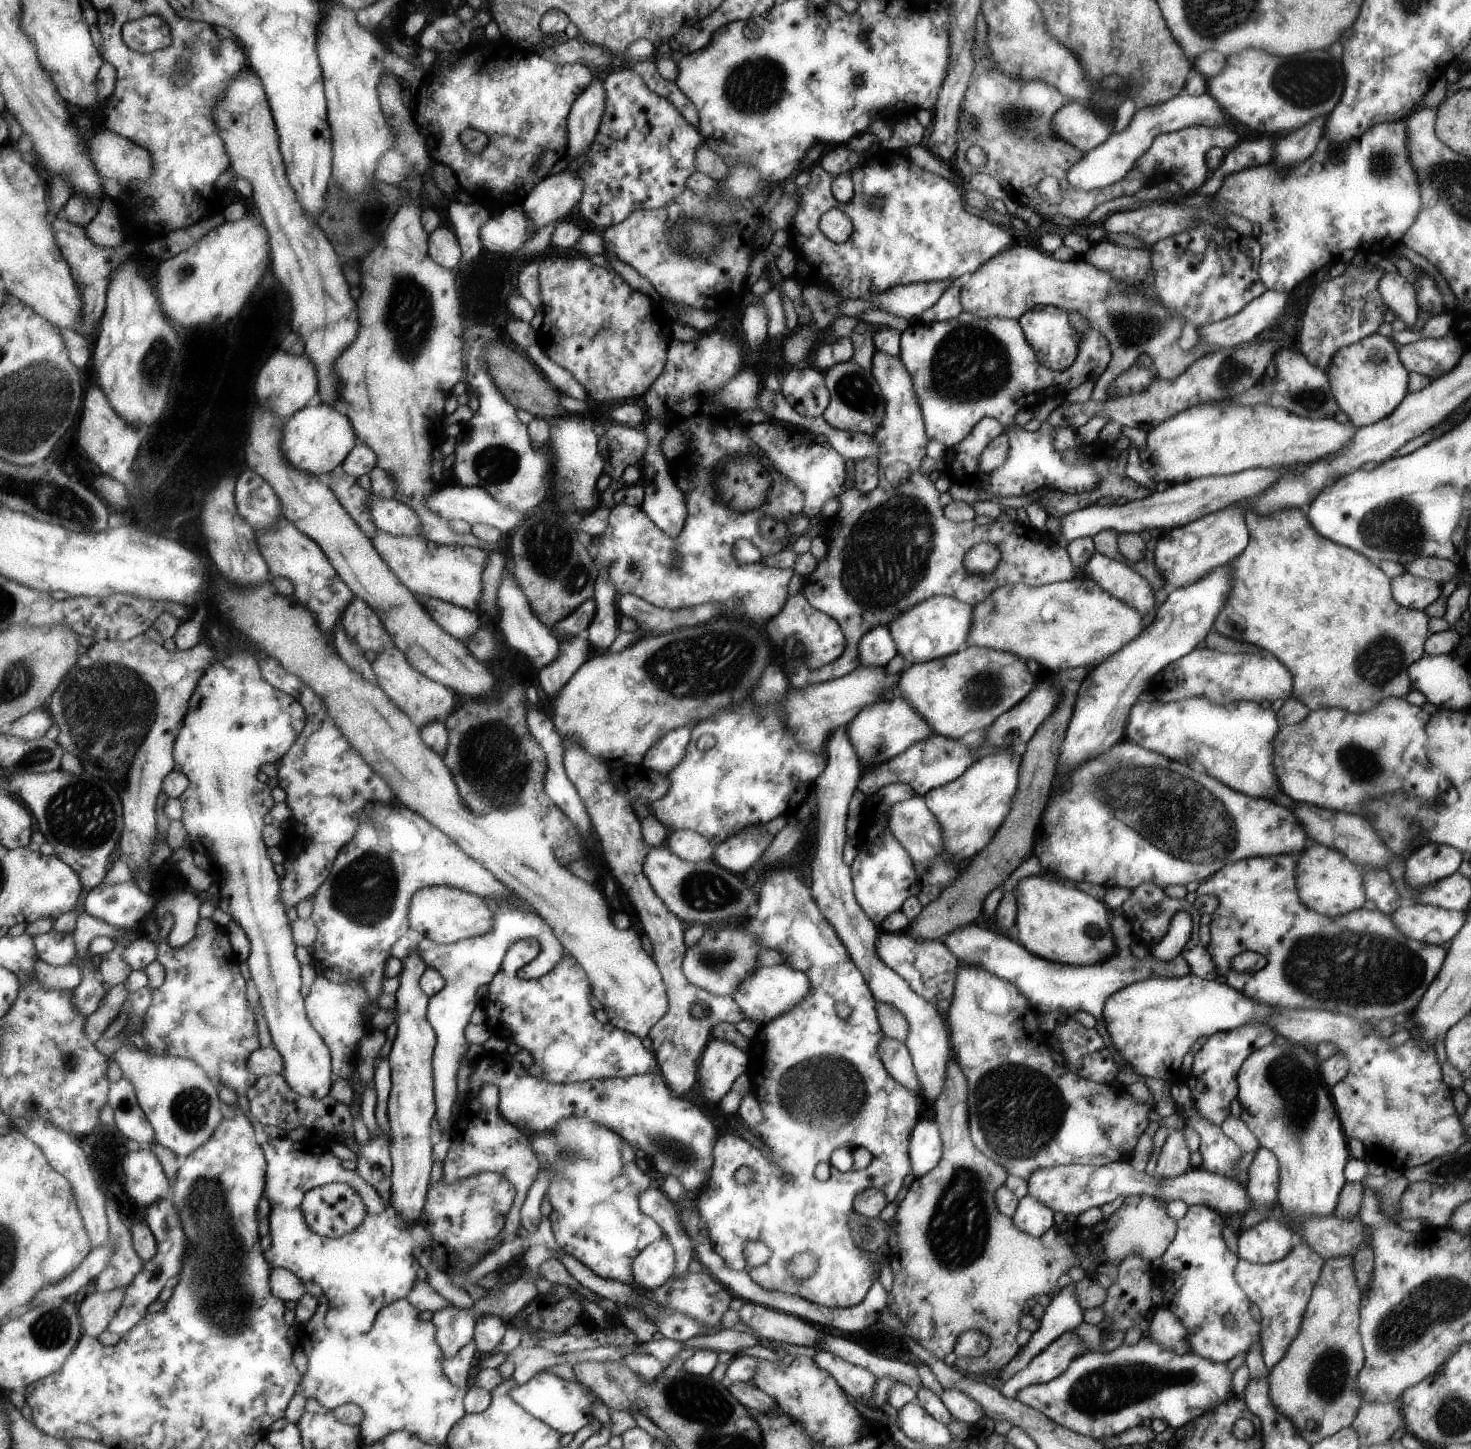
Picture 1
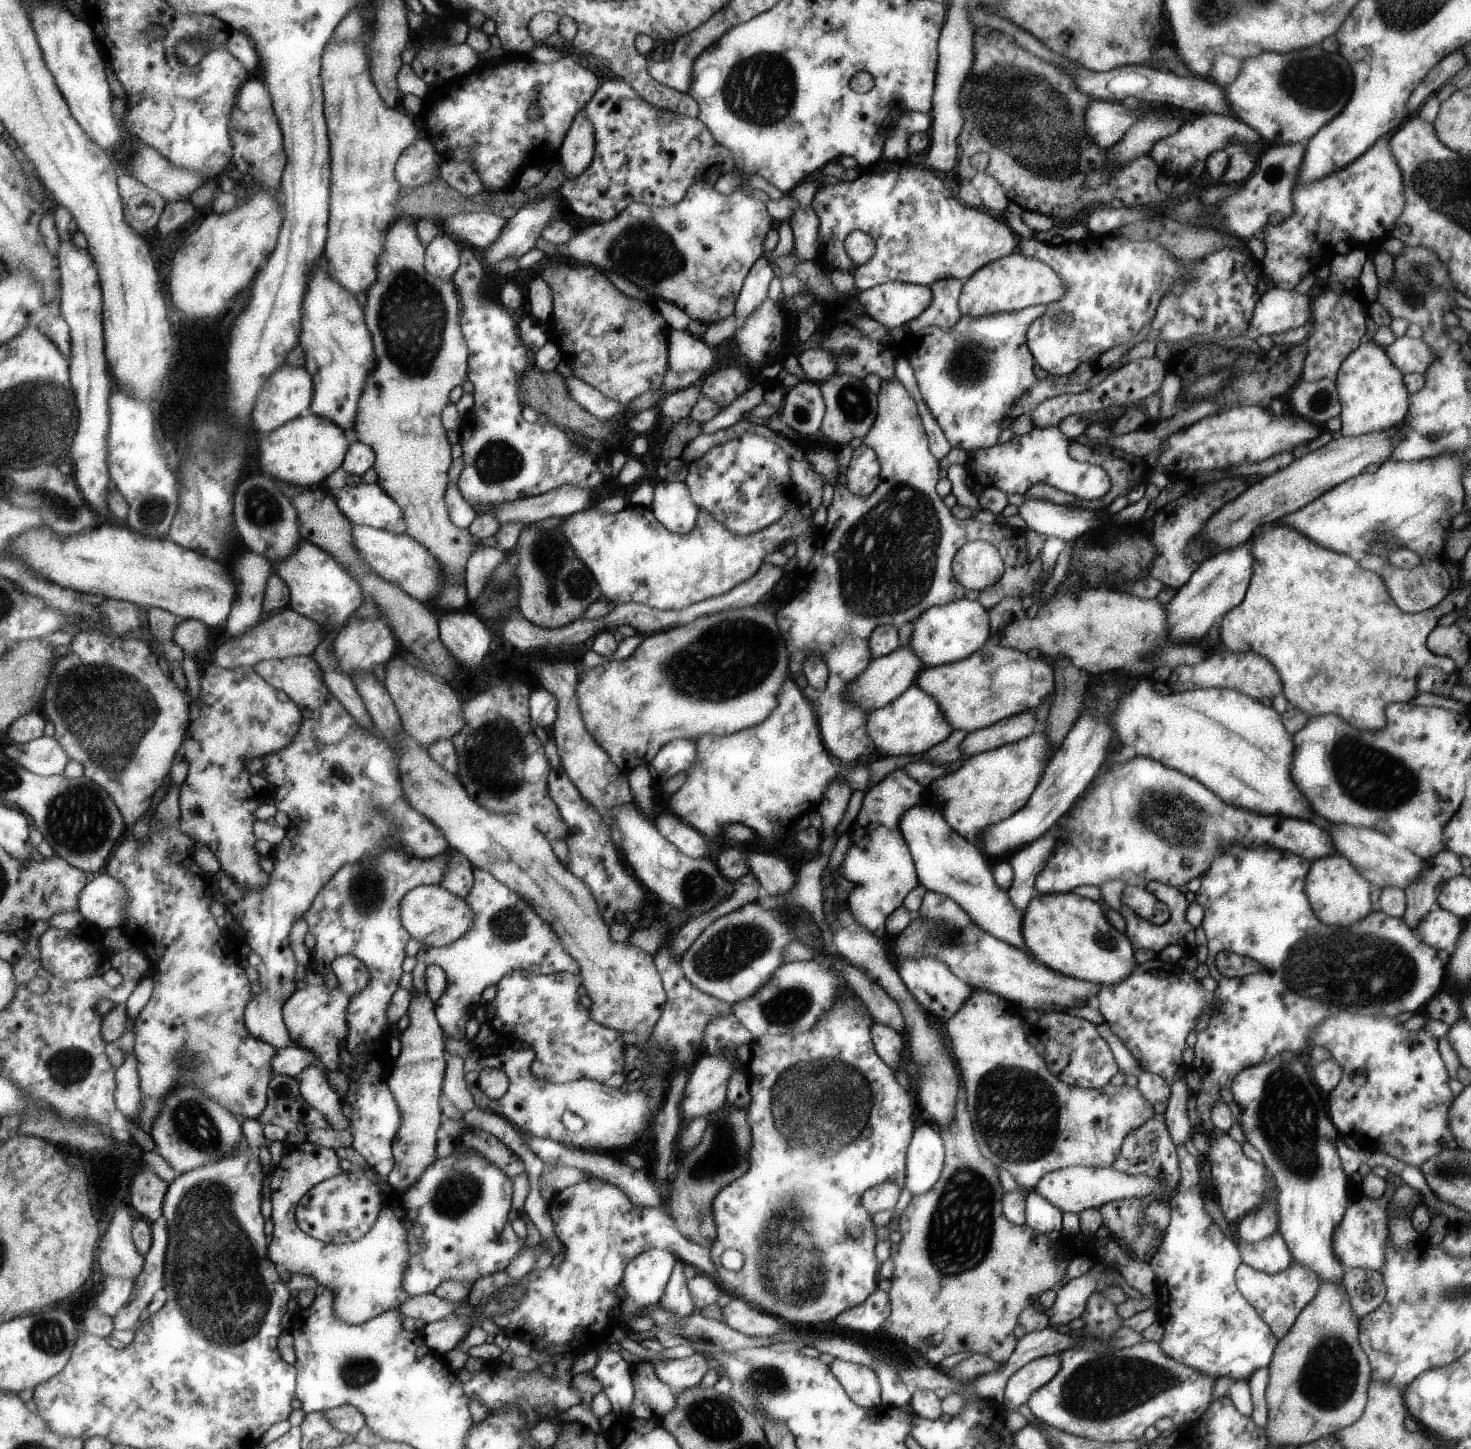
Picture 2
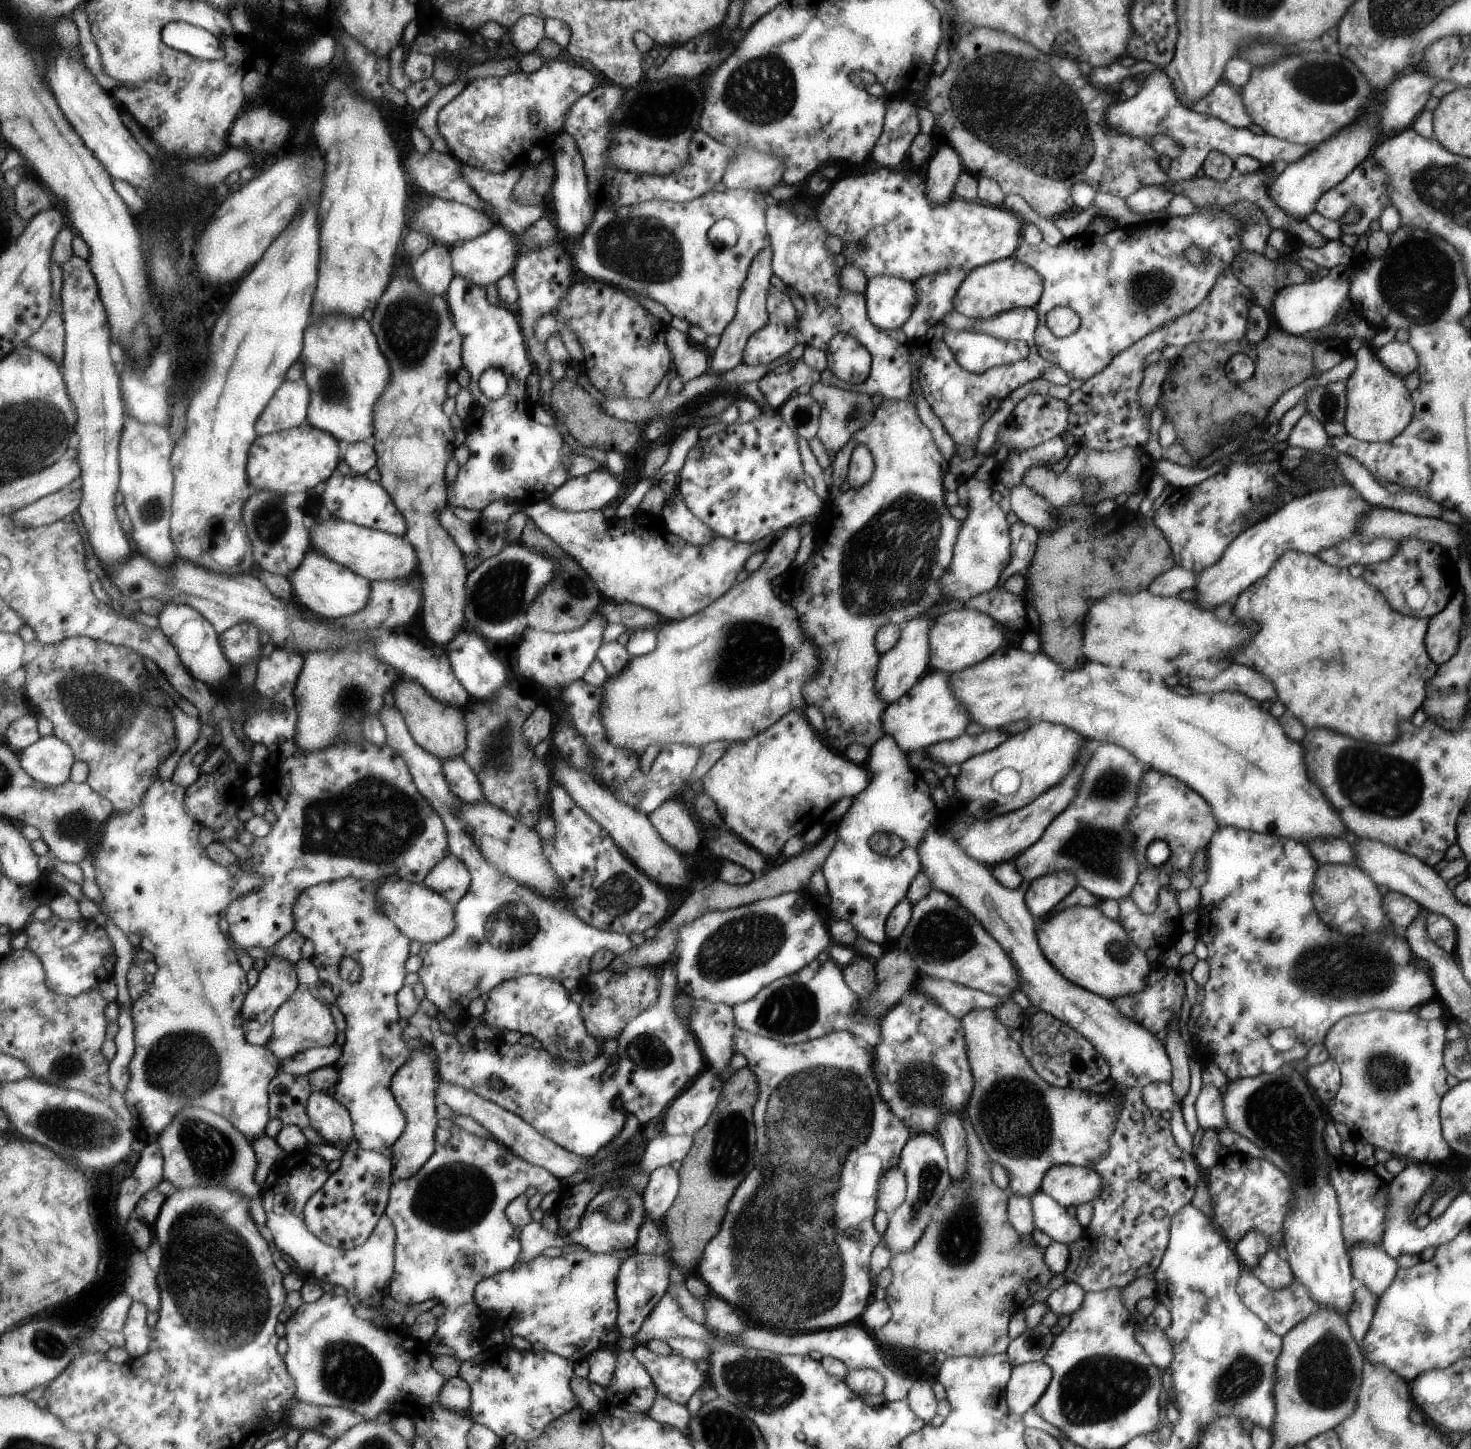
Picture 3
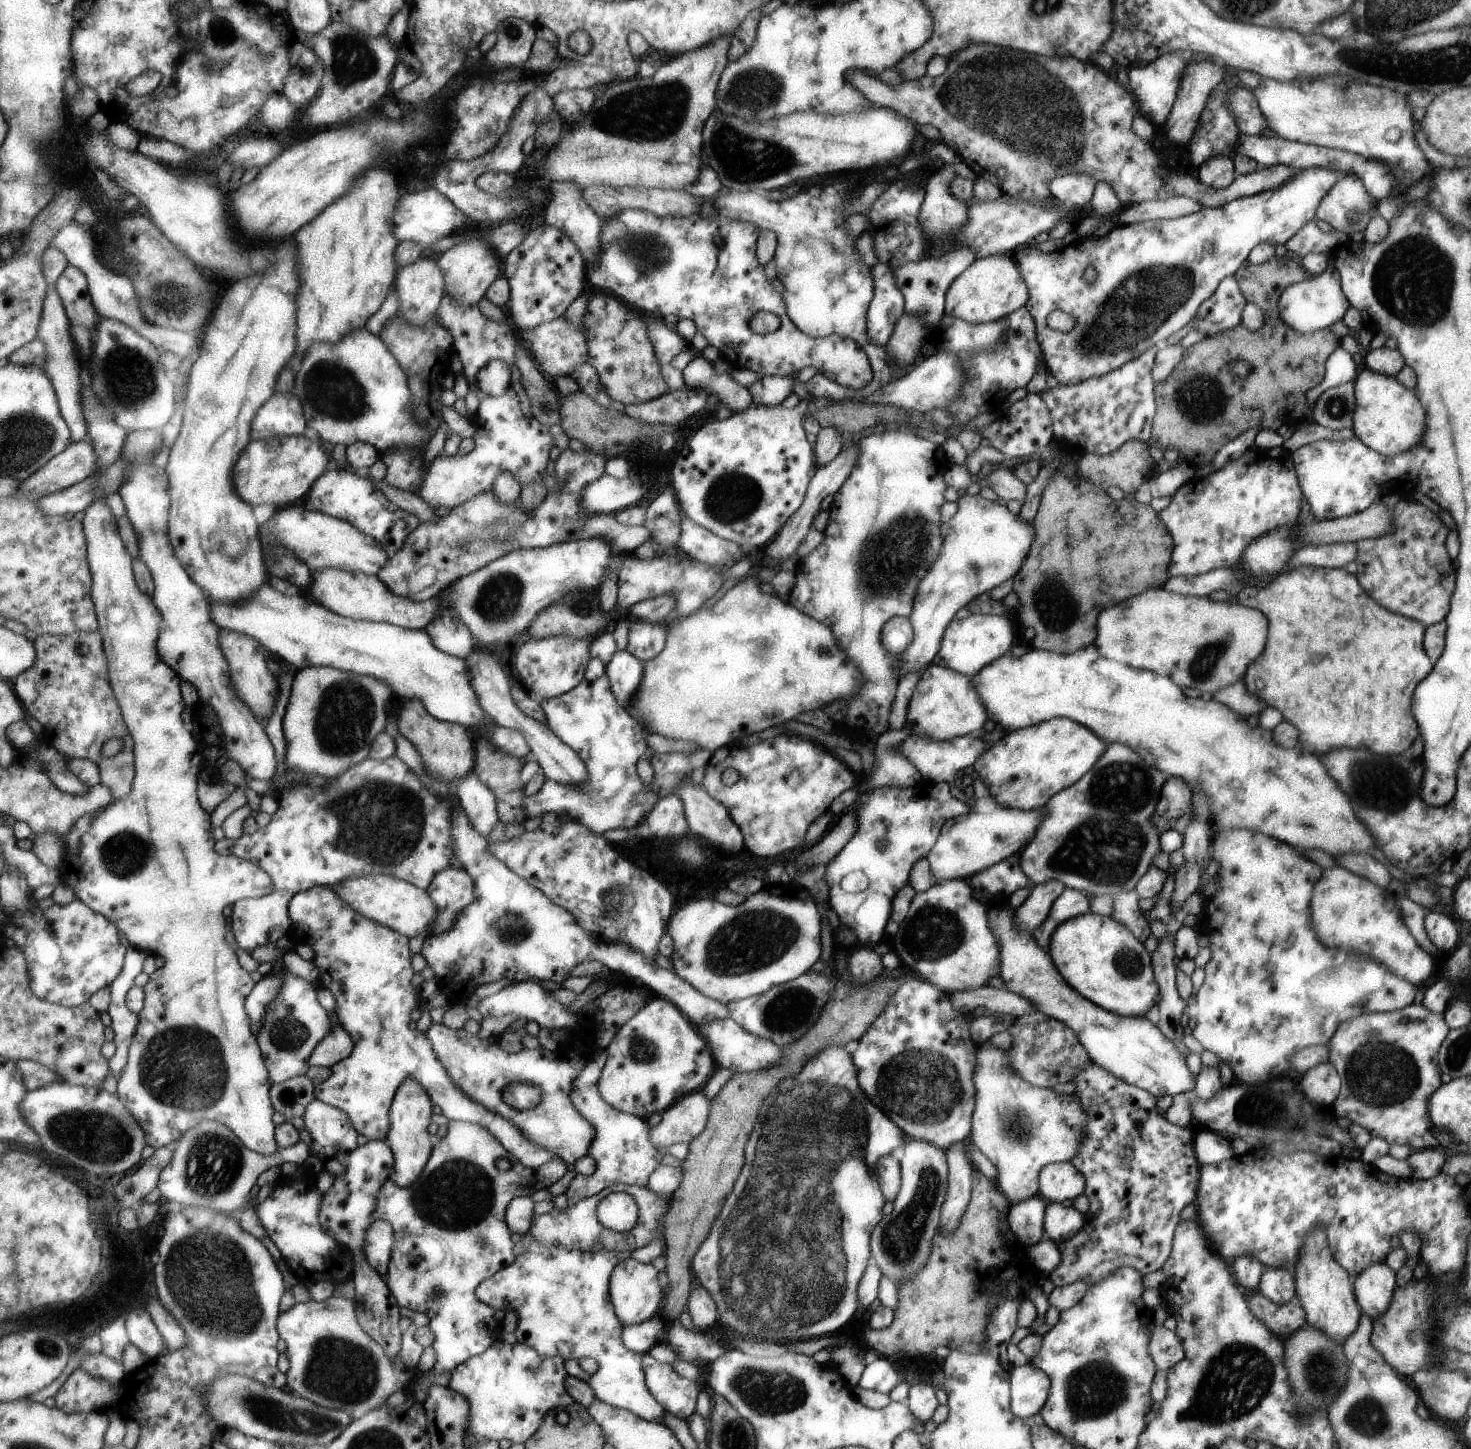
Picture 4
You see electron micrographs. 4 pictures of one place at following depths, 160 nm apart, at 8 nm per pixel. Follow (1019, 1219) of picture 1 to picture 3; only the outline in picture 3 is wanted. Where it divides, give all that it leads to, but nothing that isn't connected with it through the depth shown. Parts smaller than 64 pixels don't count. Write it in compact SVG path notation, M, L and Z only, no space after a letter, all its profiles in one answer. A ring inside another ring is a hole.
M1041 1190L1029 1197L1033 1208L1034 1228L1045 1232L1053 1241L1067 1246L1082 1238L1082 1226L1055 1199Z

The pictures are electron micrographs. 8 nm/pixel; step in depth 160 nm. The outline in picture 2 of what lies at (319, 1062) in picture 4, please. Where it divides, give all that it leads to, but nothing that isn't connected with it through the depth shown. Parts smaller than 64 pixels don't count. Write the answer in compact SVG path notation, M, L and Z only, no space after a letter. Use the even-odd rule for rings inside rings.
M292 1044L277 1049L272 1067L276 1075L297 1077L303 1069L310 1067L311 1063L316 1063L317 1057L319 1056L315 1052Z

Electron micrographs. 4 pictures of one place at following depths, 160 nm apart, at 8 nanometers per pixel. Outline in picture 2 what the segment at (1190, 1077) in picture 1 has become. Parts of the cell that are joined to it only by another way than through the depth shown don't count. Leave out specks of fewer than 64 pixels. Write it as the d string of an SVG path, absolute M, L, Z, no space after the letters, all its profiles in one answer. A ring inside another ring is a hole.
M1228 843L1200 877L1200 887L1194 893L1194 901L1204 910L1200 922L1207 941L1204 963L1208 975L1217 982L1212 991L1212 1011L1197 1030L1192 1048L1194 1059L1191 1069L1200 1078L1200 1089L1194 1095L1195 1111L1205 1133L1213 1129L1210 1108L1220 1098L1219 1089L1229 1089L1241 1069L1260 1063L1261 1060L1269 1060L1285 1049L1306 1055L1312 1046L1311 1030L1327 1017L1343 1011L1384 1017L1421 1011L1447 980L1446 960L1443 960L1443 954L1446 953L1422 942L1402 917L1390 917L1379 909L1373 909L1361 920L1343 927L1319 922L1313 916L1303 892L1310 864L1309 859L1289 852L1279 852L1275 847L1243 847L1242 844L1237 846ZM1220 950L1247 956L1259 962L1263 970L1240 979L1222 976L1217 973L1214 963L1214 956Z

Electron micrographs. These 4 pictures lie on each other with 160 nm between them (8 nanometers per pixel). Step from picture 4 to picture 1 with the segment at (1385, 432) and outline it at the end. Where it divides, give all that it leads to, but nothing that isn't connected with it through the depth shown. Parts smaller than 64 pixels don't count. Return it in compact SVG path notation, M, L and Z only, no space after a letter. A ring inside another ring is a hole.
M1371 333L1331 355L1325 373L1338 408L1358 427L1370 425L1394 412L1407 394L1407 372L1392 340Z

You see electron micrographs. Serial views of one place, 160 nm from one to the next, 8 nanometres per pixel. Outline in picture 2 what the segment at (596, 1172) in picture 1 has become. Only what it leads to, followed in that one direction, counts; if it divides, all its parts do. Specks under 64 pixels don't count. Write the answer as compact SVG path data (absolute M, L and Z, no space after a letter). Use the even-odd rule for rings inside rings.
M589 1175L586 1181L575 1183L551 1198L550 1211L555 1219L557 1234L566 1246L566 1257L561 1266L553 1263L546 1270L535 1268L522 1279L512 1279L507 1270L485 1275L474 1282L469 1302L471 1307L487 1304L505 1287L525 1283L528 1293L517 1305L517 1308L492 1321L507 1336L517 1337L533 1347L539 1345L569 1345L570 1350L578 1355L596 1351L610 1334L609 1326L616 1320L622 1298L617 1294L617 1287L622 1284L625 1269L635 1257L652 1248L670 1250L679 1260L691 1264L697 1272L710 1274L717 1278L718 1270L712 1259L712 1250L688 1239L679 1230L678 1222L670 1215L668 1209L644 1207L633 1202L633 1199L622 1188L604 1181L602 1178ZM875 1290L865 1301L839 1313L831 1322L835 1322L839 1328L847 1328L855 1332L871 1332L883 1324L889 1313L888 1294L882 1290Z

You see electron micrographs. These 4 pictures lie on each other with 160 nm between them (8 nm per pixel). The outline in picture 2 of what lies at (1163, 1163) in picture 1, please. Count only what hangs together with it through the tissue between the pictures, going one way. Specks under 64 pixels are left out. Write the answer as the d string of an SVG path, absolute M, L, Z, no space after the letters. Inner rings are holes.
M1184 1073L1177 1077L1173 1084L1170 1084L1170 1095L1166 1111L1161 1115L1165 1120L1166 1129L1170 1133L1170 1138L1177 1150L1178 1146L1185 1146L1187 1140L1192 1135L1192 1124L1188 1119L1186 1102L1189 1091L1185 1084Z

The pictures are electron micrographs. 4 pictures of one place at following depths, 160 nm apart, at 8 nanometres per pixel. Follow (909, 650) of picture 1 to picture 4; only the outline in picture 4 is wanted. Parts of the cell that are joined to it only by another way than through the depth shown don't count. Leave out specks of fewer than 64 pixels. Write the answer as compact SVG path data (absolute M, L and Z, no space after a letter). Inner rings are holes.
M971 613L967 617L955 617L945 628L937 656L931 664L947 667L971 678L979 669L989 665L994 658L1001 657L1012 646L1019 644L1017 622L1009 616L984 615Z

